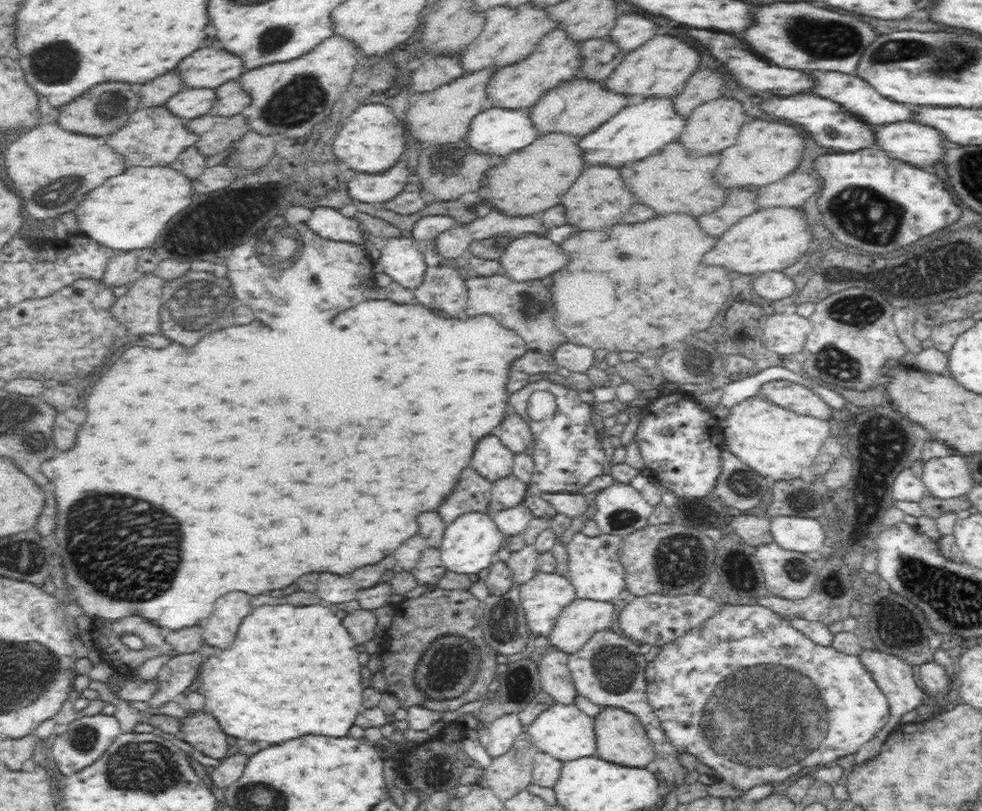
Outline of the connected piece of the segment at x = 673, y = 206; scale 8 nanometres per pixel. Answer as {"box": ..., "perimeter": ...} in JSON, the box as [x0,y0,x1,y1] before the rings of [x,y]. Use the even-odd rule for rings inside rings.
{"box":[620,144,726,216],"perimeter":[[[668,144],[640,160],[632,166],[623,166],[620,170],[621,180],[626,188],[634,194],[636,200],[650,206],[657,216],[666,214],[688,214],[688,216],[702,216],[716,208],[726,196],[724,190],[716,188],[710,180],[714,166],[718,164],[718,156],[704,156],[704,158],[688,158],[678,154],[678,144]]]}

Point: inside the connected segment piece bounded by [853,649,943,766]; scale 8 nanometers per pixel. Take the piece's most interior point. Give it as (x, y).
(895, 677)

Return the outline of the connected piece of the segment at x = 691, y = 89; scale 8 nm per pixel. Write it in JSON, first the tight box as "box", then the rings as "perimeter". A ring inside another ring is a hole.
{"box":[672,70,723,119],"perimeter":[[[698,70],[688,78],[684,91],[672,99],[672,107],[677,116],[686,119],[692,110],[720,98],[723,85],[720,74],[712,70]]]}

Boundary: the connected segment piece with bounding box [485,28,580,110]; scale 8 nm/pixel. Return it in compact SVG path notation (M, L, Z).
M560 28L548 32L528 58L494 72L485 89L489 108L529 110L547 90L556 89L576 79L580 70L579 46L580 43L572 42Z

